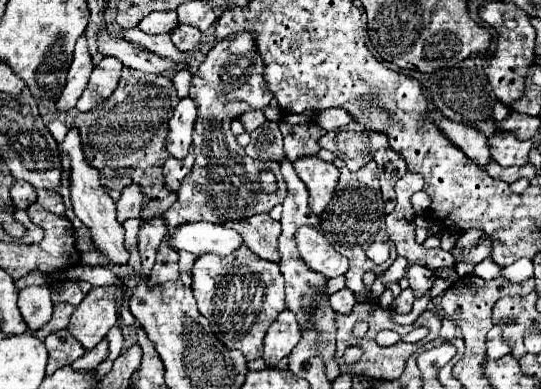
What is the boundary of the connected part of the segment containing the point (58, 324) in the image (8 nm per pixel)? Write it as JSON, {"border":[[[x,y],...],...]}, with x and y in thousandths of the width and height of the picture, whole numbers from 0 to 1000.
{"border":[[[107,776],[107,781],[100,781],[100,807],[96,807],[92,828],[89,828],[85,838],[78,838],[74,848],[63,848],[59,859],[63,859],[70,874],[81,874],[92,853],[122,843],[122,838],[126,838],[126,828],[129,828],[133,797],[137,797],[137,787],[133,787],[133,781],[122,781],[122,776]]]}

